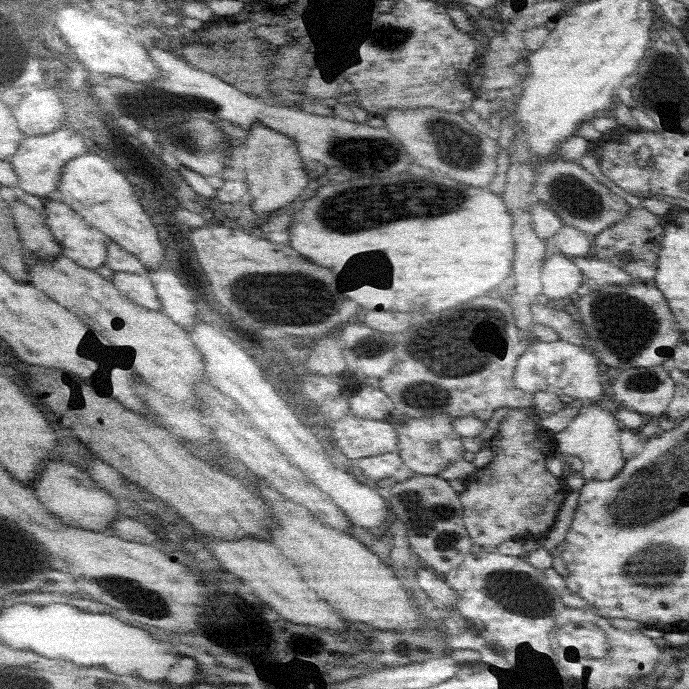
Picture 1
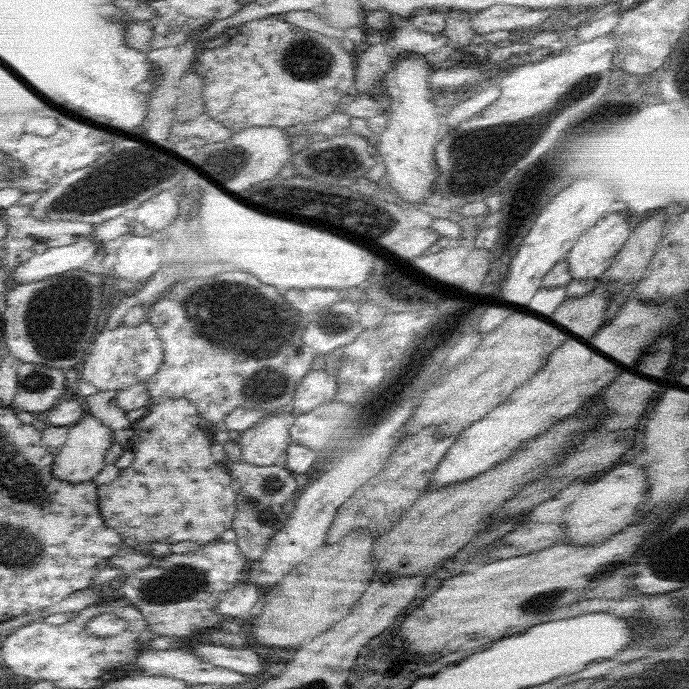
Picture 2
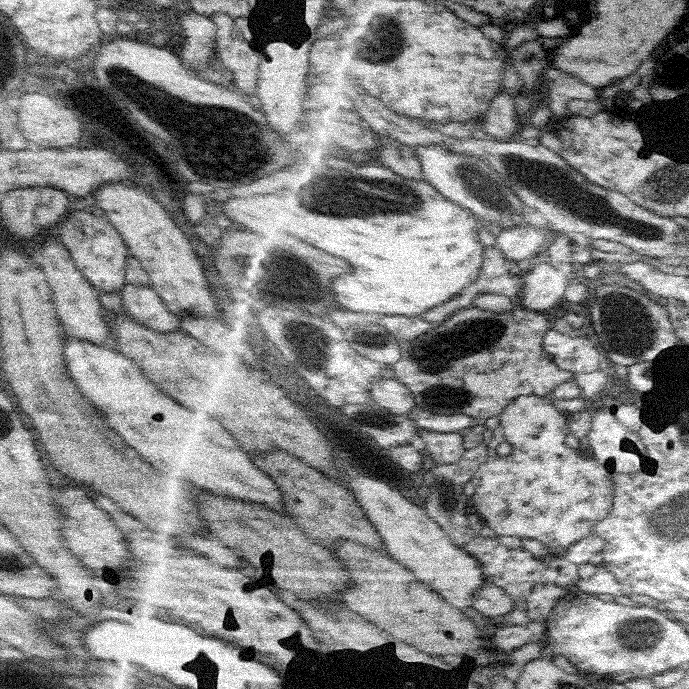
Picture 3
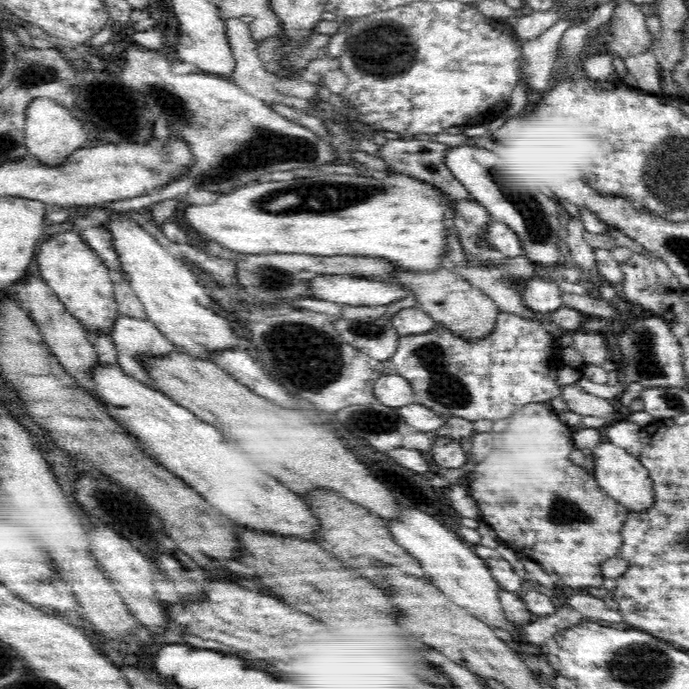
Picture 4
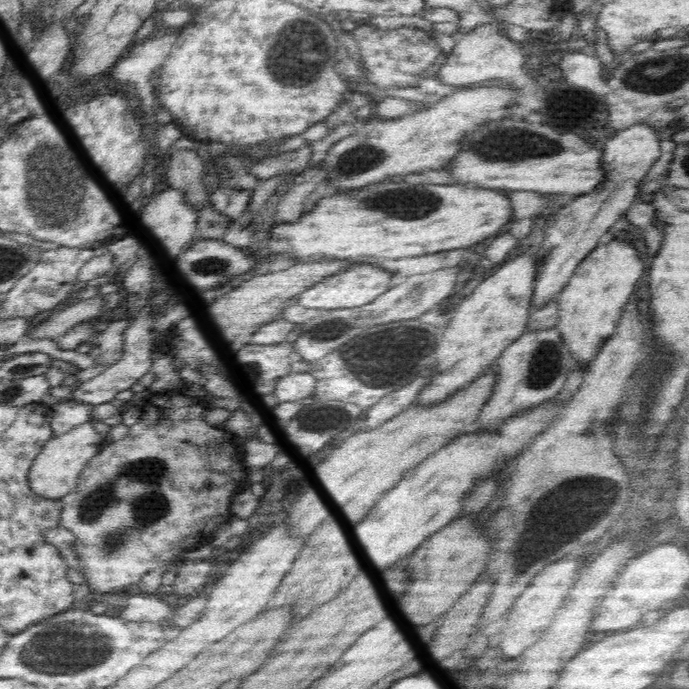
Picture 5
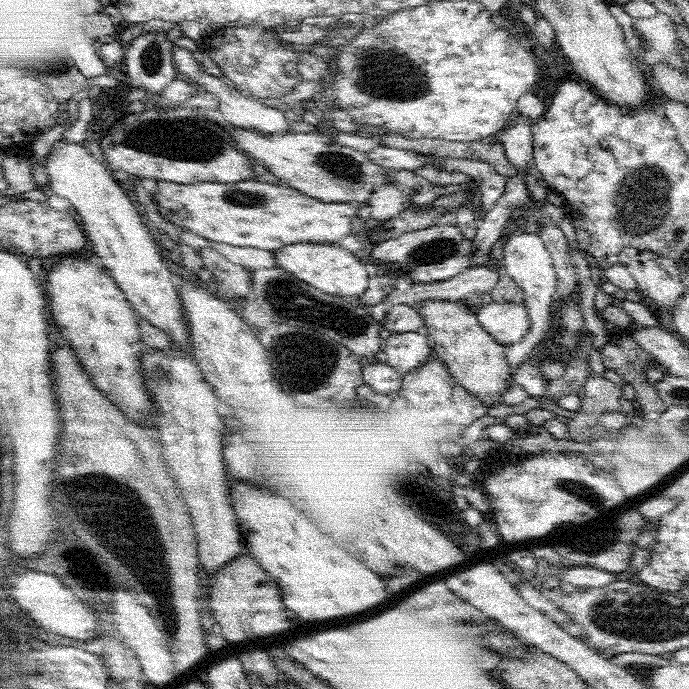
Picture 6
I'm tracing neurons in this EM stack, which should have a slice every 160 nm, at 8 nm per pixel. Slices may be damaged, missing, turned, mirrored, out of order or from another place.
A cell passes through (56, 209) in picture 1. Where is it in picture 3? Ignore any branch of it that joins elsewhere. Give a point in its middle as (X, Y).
(97, 250)

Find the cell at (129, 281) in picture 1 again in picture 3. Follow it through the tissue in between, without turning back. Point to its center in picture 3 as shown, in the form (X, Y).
(143, 304)

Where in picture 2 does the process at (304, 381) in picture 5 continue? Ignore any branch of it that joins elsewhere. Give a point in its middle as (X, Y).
(316, 388)

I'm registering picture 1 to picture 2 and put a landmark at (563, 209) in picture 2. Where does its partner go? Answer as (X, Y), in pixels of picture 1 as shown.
(122, 205)

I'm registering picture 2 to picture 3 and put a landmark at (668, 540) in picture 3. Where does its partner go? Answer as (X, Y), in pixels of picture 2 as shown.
(13, 556)

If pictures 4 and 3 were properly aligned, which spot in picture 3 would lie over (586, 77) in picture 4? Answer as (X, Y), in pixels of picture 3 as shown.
(590, 100)

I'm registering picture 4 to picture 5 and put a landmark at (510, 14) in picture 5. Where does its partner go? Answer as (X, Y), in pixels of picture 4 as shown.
(180, 7)

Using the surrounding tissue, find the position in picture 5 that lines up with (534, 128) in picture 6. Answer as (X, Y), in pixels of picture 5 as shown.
(150, 138)

